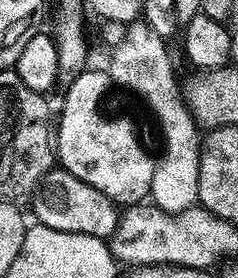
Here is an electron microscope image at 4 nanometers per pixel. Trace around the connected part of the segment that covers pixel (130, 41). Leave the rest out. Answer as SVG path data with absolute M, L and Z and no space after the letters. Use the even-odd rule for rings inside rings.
M133 21L128 24L126 37L122 45L111 48L112 64L106 67L111 82L128 91L133 91L138 98L144 99L144 103L156 114L160 122L162 139L202 139L196 122L188 112L184 104L182 87L176 83L176 75L172 72L172 59L168 56L168 43L166 39L155 32L155 29L145 21Z

